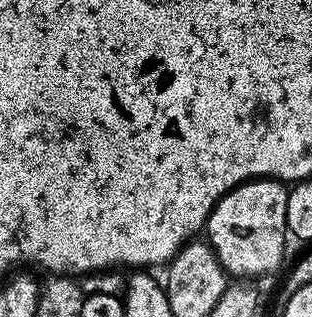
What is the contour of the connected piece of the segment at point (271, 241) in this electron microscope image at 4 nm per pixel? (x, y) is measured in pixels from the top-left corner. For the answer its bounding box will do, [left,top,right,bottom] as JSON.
[207,179,289,276]

